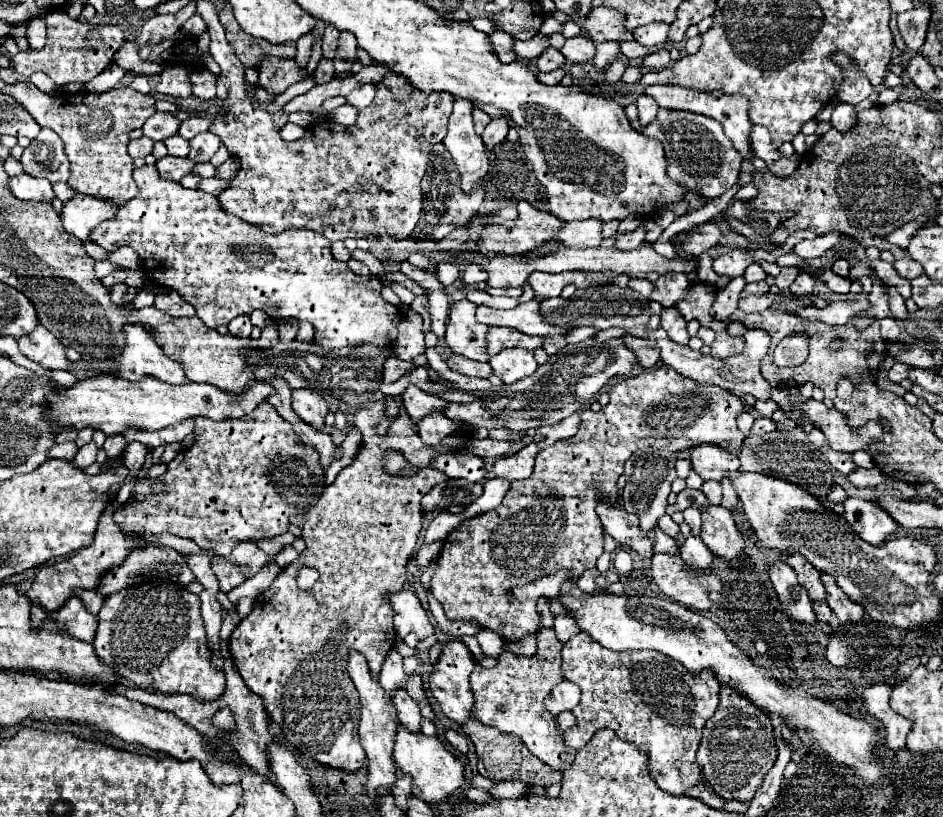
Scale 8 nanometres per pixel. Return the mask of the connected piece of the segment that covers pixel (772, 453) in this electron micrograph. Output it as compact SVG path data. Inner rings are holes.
M776 430L766 436L748 436L738 456L742 462L740 472L758 472L764 476L792 482L796 486L802 486L806 492L810 492L818 500L824 500L834 486L830 462L822 456L822 452L814 444L802 442L800 438L784 430Z

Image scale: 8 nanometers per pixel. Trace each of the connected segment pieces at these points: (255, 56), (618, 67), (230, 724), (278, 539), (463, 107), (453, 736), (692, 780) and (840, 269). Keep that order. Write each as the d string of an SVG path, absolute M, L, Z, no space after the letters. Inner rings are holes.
M224 2L222 10L218 12L220 22L226 26L226 38L234 48L234 54L242 64L248 64L248 68L258 68L264 56L278 56L278 58L294 58L296 56L296 46L294 44L280 44L274 46L266 40L256 40L250 38L236 22L232 14L232 6Z
M614 60L614 62L604 70L604 78L606 78L606 82L610 82L610 84L618 82L618 80L622 78L624 68L626 68L626 64L624 64L622 60Z
M228 708L220 710L220 712L214 716L214 724L216 724L216 726L220 726L220 728L226 728L226 730L236 730L236 724L234 724L232 714L230 714L230 710L228 710Z
M282 534L282 536L274 536L274 538L264 538L264 540L252 540L256 542L262 550L266 550L266 554L270 558L274 558L286 544L292 544L296 540L292 534Z
M466 100L454 102L444 146L450 152L452 162L456 164L456 170L460 174L462 192L470 194L480 184L480 180L488 176L490 168L482 138L476 136L474 132L470 102Z
M448 730L448 732L446 732L446 740L448 740L448 744L454 746L458 752L462 752L462 754L468 752L468 740L466 740L464 734L454 732L454 730Z
M580 632L562 648L562 674L566 680L580 686L582 698L572 714L576 716L576 724L562 734L564 744L580 750L592 738L592 734L600 728L612 728L620 740L636 744L648 756L648 772L654 782L668 794L684 794L688 788L696 786L700 780L700 766L696 764L696 750L700 746L700 736L704 730L704 722L712 718L718 708L720 682L716 682L716 674L712 670L692 672L684 670L680 662L672 662L672 658L664 658L664 654L656 654L650 650L624 650L612 652L598 642L594 642L588 634Z
M836 258L832 262L832 272L838 274L838 276L842 276L842 278L848 278L850 280L850 262L844 260L844 258Z

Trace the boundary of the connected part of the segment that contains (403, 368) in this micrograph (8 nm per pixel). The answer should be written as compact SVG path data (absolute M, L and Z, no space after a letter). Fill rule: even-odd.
M390 356L390 358L384 362L384 382L390 384L390 382L400 380L410 368L412 368L410 362L404 362L404 360L396 358L396 356Z

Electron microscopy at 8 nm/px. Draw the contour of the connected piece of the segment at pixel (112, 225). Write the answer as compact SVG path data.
M154 166L134 168L134 180L138 182L136 198L126 202L114 218L96 226L90 240L102 246L106 252L114 252L120 246L130 246L142 260L146 280L156 286L176 290L188 304L196 308L196 316L208 328L218 328L240 314L262 310L276 322L288 318L308 320L314 326L314 340L324 348L360 346L364 342L390 348L394 344L402 314L396 306L388 304L380 296L382 282L378 276L356 276L346 266L340 268L338 262L332 266L308 266L308 270L252 270L252 266L244 262L244 254L240 254L240 246L236 246L236 242L256 242L256 234L262 234L258 226L224 212L212 194L202 190L186 190L174 180L162 180Z

